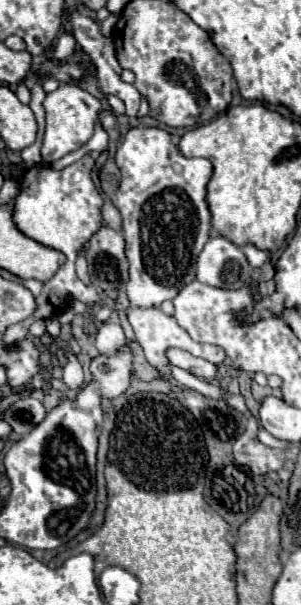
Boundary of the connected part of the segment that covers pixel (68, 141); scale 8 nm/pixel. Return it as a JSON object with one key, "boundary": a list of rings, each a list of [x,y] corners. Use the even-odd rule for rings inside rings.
{"boundary":[[[61,84],[55,92],[49,92],[45,96],[43,108],[45,108],[45,116],[47,116],[47,128],[45,128],[41,156],[43,156],[45,164],[51,164],[51,162],[59,160],[61,156],[65,156],[89,142],[89,138],[93,136],[93,124],[97,122],[97,114],[101,110],[101,102],[75,84]]]}

